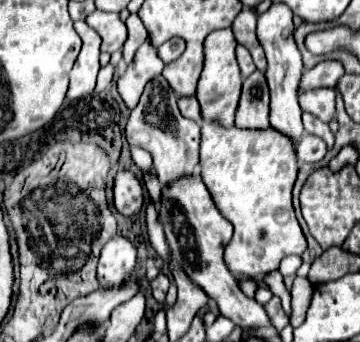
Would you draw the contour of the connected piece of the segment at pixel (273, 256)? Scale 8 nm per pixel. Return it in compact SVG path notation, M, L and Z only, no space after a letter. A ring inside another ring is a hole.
M204 121L200 141L200 167L202 179L212 193L216 207L234 225L234 235L224 249L224 261L232 275L266 275L278 269L286 255L302 255L306 251L306 239L292 209L292 187L298 171L296 153L292 141L286 135L274 131L272 127L266 131L248 131L238 127L226 129L216 121Z

